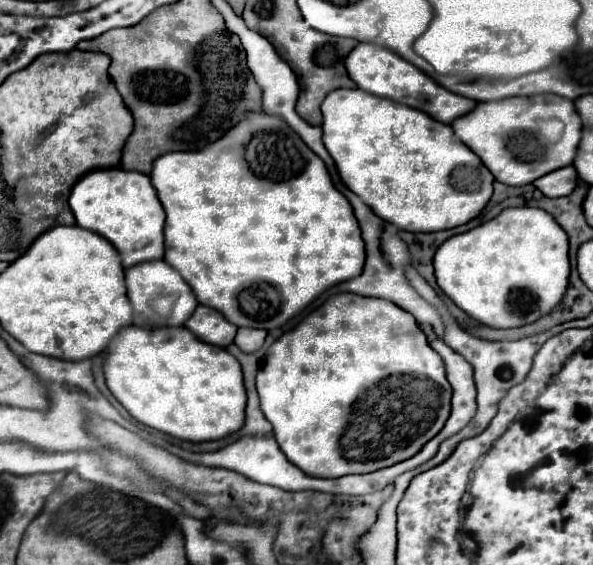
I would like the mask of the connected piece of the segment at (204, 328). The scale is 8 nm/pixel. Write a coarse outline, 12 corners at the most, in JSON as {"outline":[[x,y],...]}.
{"outline":[[208,306],[184,326],[198,340],[226,348],[238,330]]}

